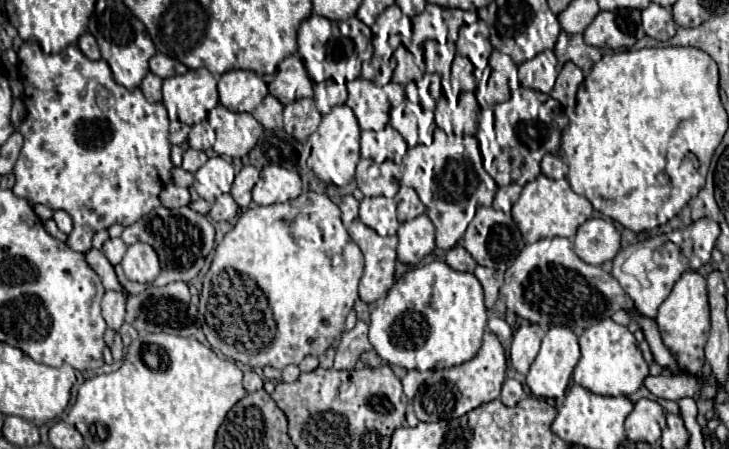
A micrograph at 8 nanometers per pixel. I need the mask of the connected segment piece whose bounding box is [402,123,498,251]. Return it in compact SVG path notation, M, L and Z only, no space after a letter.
M464 125L460 135L446 135L444 131L434 131L432 145L410 147L402 161L404 177L402 183L412 187L426 207L426 215L436 227L436 247L452 249L462 239L468 223L474 219L476 209L482 205L492 205L498 185L482 167L482 155L476 139L476 125Z

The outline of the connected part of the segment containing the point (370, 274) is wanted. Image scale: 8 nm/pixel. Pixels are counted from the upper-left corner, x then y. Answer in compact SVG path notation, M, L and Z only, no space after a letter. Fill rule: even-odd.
M354 219L348 227L352 241L362 249L366 267L360 279L360 299L374 303L382 299L394 285L396 275L396 247L398 237L380 237L360 219Z

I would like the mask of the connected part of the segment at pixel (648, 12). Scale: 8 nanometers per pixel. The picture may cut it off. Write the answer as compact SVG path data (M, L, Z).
M650 3L642 11L642 27L646 35L658 41L670 41L676 35L676 23L672 19L672 11L656 3Z

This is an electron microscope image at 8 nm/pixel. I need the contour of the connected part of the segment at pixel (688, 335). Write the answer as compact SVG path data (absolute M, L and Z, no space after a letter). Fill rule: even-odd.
M686 271L672 287L670 297L660 305L656 323L660 327L662 341L678 357L680 367L690 375L700 375L704 365L704 345L710 333L710 309L706 279L698 271Z

